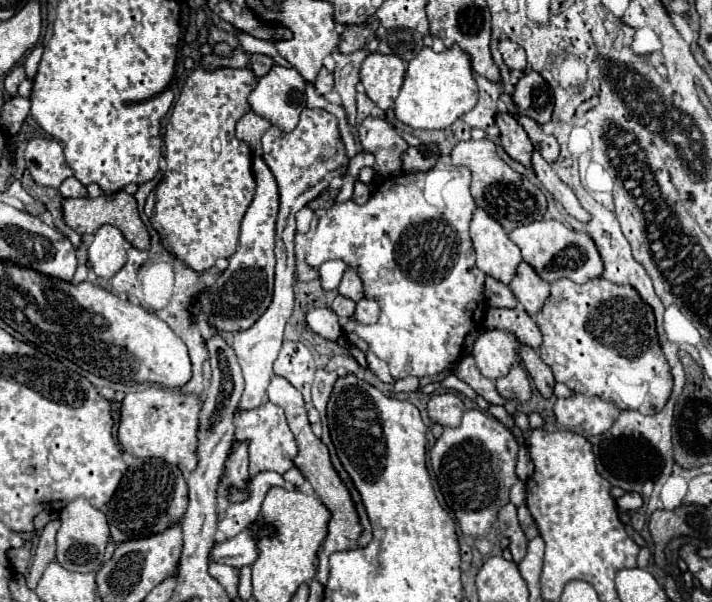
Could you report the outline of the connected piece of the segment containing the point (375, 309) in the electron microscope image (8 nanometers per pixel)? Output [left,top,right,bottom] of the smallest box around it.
[352,299,380,323]

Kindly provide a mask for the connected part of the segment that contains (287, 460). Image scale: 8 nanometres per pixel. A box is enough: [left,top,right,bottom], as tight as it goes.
[232,401,298,479]

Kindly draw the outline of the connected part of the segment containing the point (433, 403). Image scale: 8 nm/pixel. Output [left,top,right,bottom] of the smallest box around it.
[428,393,464,427]

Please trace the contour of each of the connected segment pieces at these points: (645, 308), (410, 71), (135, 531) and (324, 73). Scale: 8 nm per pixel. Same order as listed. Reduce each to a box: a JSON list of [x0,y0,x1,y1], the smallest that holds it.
[[534,277,672,415],[394,47,478,129],[108,459,188,543],[314,67,334,95]]

